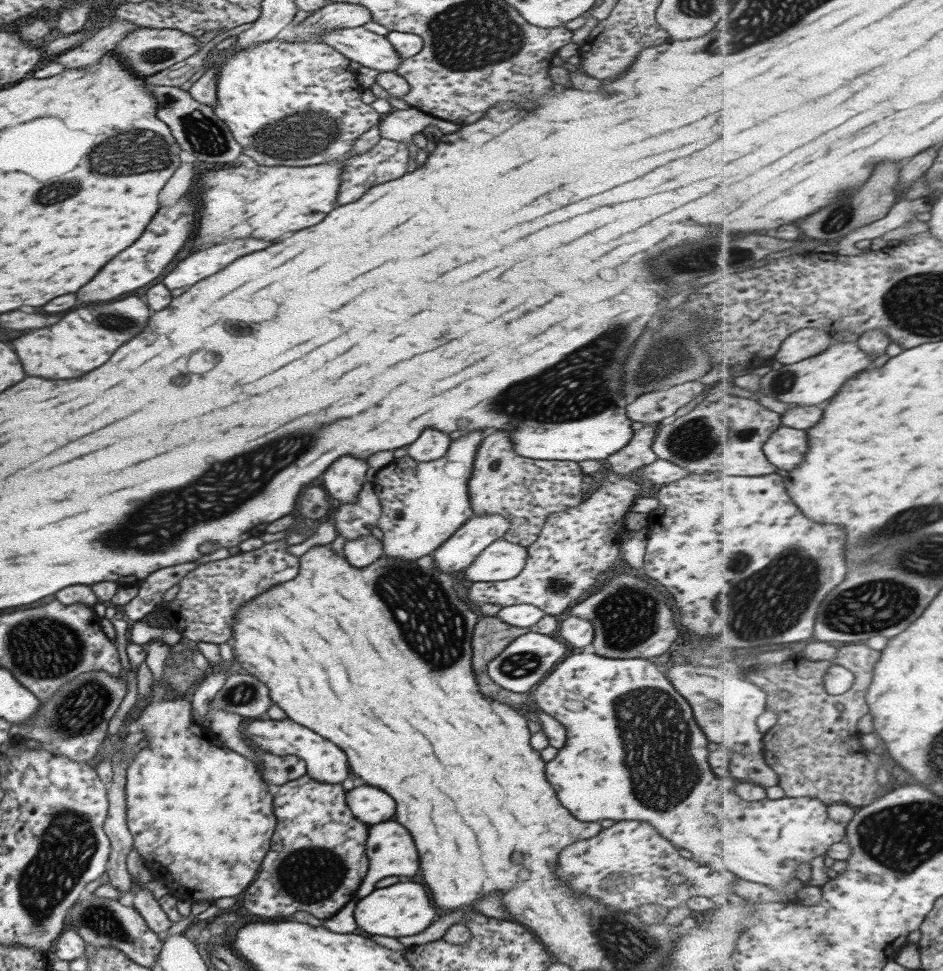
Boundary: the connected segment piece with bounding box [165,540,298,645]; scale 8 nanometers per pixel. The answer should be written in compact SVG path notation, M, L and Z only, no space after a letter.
M281 540L262 544L261 547L197 565L178 582L179 589L171 602L165 603L165 612L172 614L172 627L176 635L192 643L229 643L230 626L243 603L265 594L270 586L291 580L298 571L298 558L285 552Z

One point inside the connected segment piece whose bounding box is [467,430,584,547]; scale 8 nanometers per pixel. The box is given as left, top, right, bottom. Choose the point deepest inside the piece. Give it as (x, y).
(524, 491)

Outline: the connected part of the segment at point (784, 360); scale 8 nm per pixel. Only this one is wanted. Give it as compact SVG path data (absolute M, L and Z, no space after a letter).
M817 328L796 331L794 335L787 338L775 360L783 365L792 365L818 356L833 346L835 341L831 336L829 332L817 330Z

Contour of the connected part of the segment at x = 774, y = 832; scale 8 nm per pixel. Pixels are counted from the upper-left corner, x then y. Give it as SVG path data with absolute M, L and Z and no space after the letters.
M595 653L567 656L563 662L559 662L551 672L548 672L534 686L532 694L537 710L543 711L557 720L563 726L566 738L563 746L558 748L558 753L544 764L544 773L547 782L555 791L559 803L568 812L571 812L576 820L597 823L609 819L649 824L651 828L655 828L655 831L662 838L665 838L681 852L689 854L691 860L704 868L709 868L715 872L735 872L735 875L740 877L744 885L748 882L758 882L772 888L787 886L791 880L797 879L797 870L799 870L797 866L799 864L807 864L817 856L827 855L835 844L846 840L847 824L831 820L829 818L829 805L817 798L785 797L780 800L770 800L767 796L761 801L747 802L741 796L737 796L735 788L737 788L739 782L735 778L713 778L711 769L707 766L708 762L705 760L711 745L703 736L702 730L695 726L696 722L693 722L693 715L689 706L687 706L687 701L671 686L672 684L667 680L667 677L661 674L657 670L657 666L649 662L649 659L603 658L603 656L595 656Z

